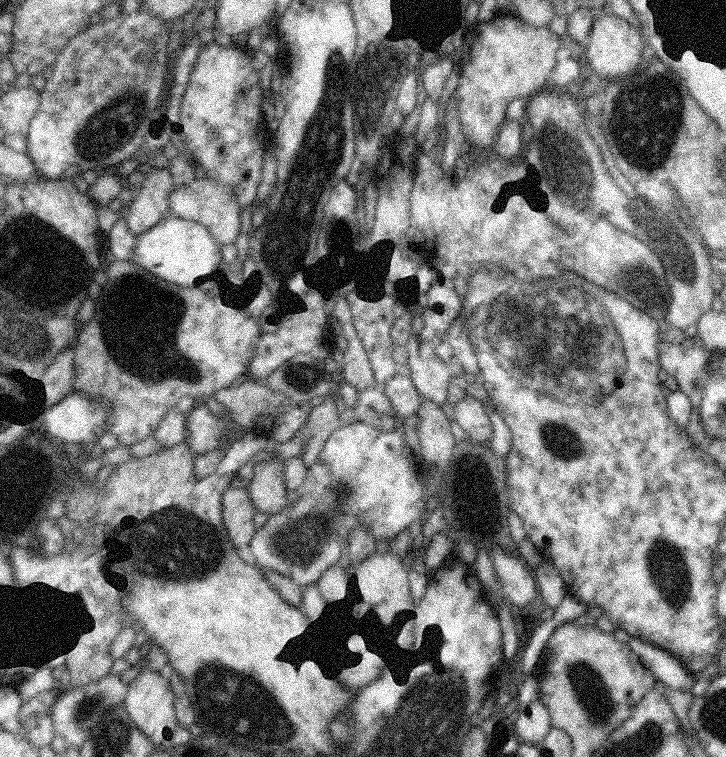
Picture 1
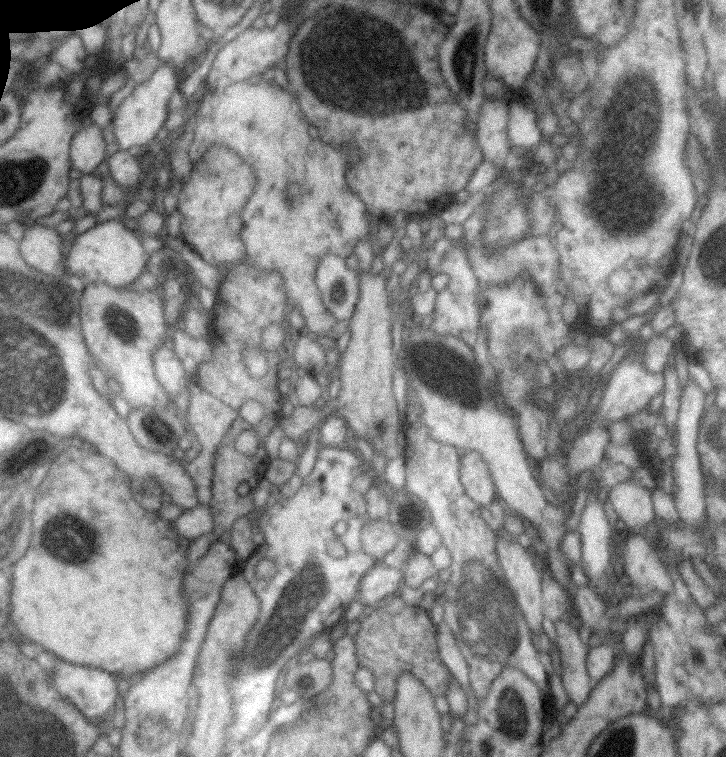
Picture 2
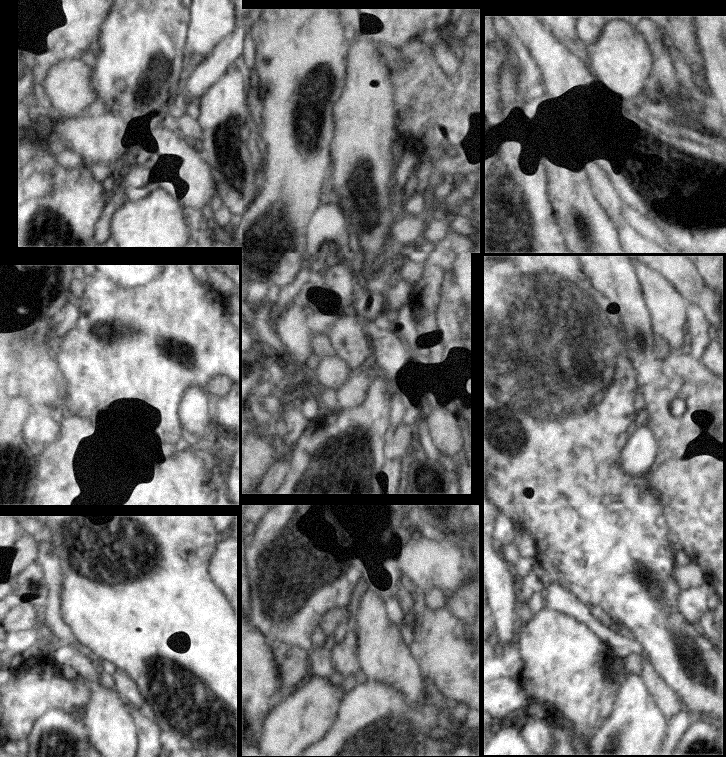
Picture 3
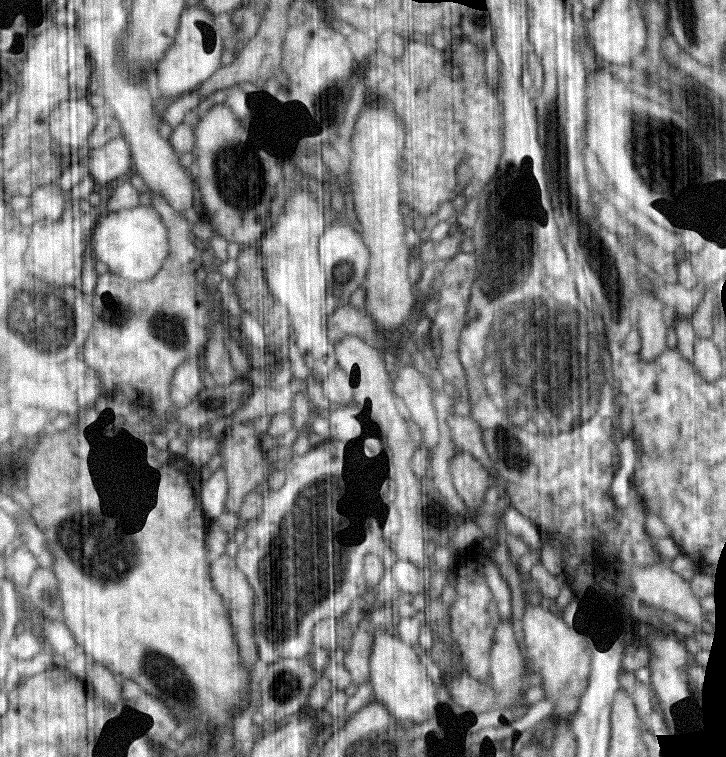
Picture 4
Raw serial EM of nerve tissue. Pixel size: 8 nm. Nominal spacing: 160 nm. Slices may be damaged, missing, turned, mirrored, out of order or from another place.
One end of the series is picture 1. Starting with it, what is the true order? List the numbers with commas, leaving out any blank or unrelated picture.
1, 3, 4, 2

